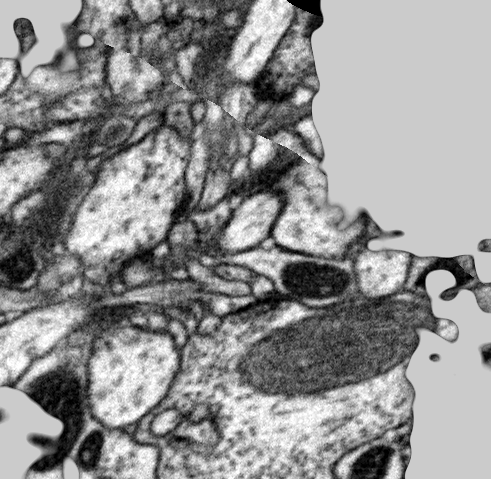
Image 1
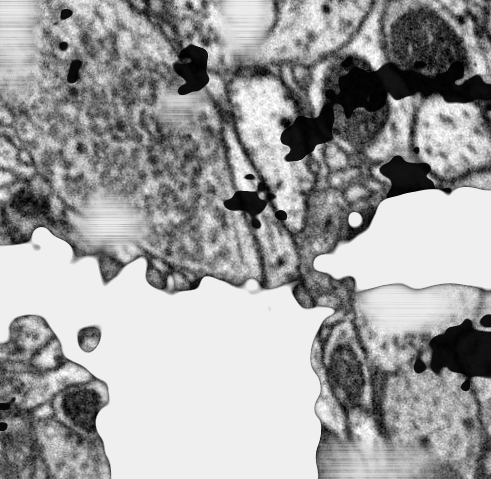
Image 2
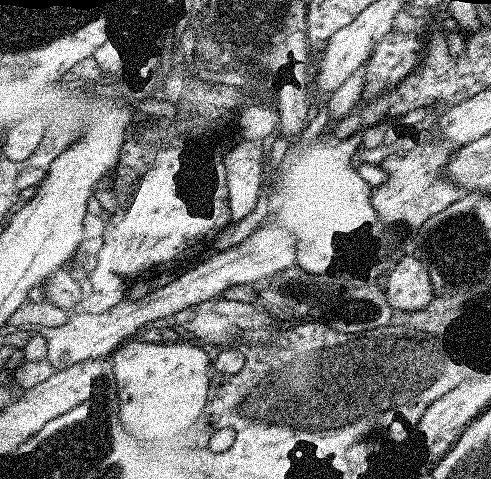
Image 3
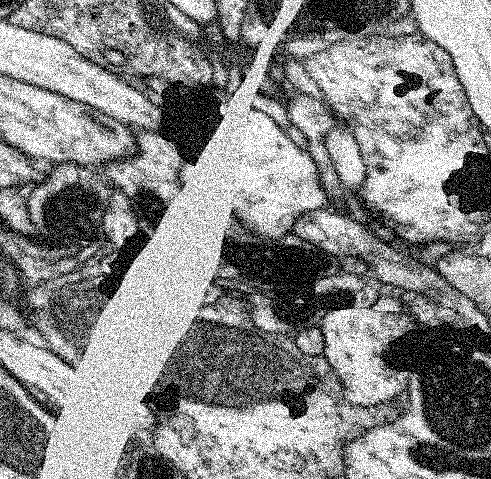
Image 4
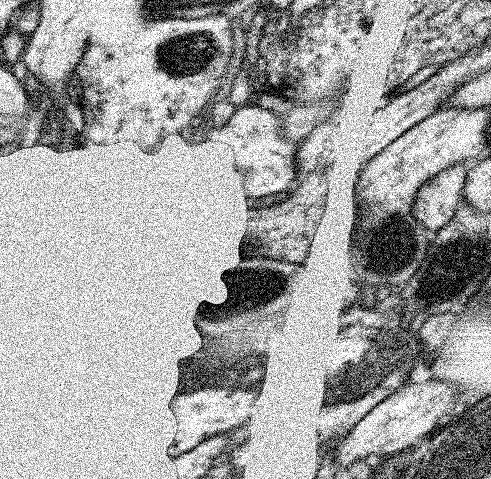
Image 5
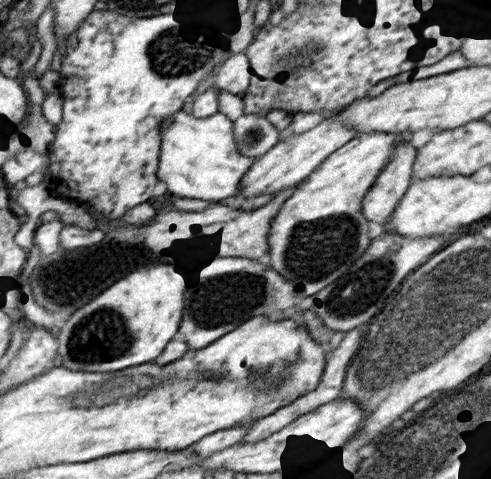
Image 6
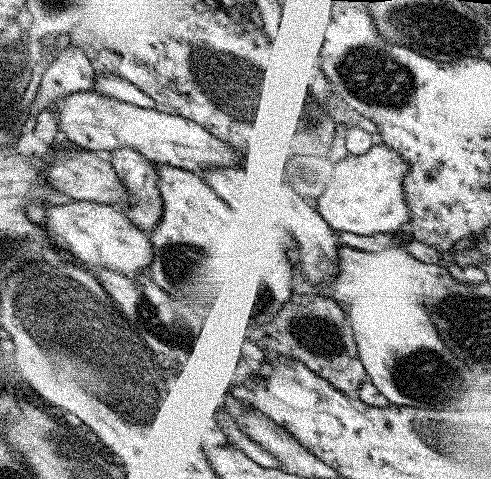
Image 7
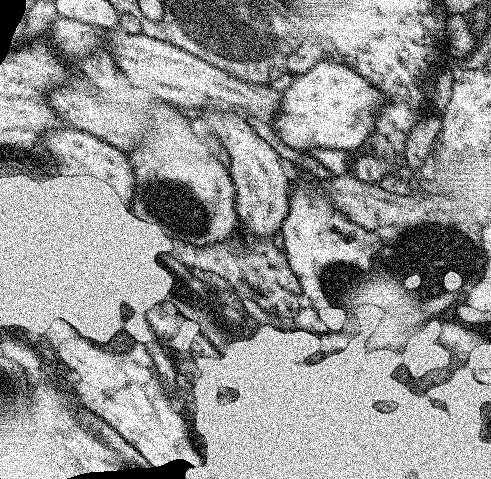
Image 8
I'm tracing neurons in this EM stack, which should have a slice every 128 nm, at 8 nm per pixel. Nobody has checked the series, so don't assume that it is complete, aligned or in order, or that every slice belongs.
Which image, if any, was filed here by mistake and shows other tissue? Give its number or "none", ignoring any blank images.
2

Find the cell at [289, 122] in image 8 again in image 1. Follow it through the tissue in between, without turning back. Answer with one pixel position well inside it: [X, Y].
[322, 216]

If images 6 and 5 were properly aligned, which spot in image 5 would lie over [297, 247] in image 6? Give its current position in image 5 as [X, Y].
[357, 247]

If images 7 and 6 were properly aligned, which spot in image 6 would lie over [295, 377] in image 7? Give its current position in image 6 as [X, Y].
[252, 342]

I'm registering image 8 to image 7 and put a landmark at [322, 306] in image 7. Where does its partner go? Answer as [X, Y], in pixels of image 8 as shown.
[260, 224]

